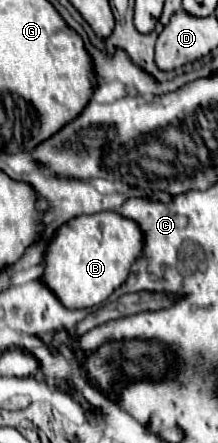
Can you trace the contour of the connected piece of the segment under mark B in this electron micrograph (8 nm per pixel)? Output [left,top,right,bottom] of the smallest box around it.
[39,212,143,308]

